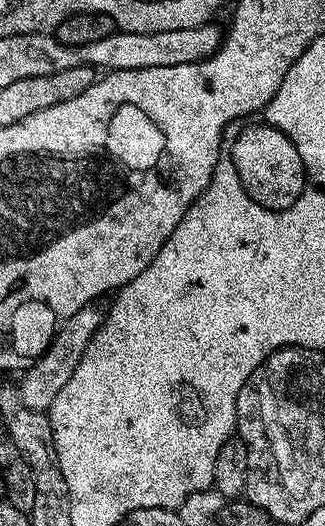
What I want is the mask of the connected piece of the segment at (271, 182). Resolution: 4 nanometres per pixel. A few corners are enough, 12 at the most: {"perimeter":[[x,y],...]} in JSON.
{"perimeter":[[278,128],[242,131],[230,157],[267,210],[304,190],[302,156]]}

